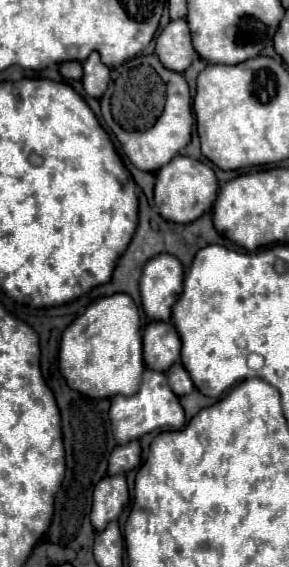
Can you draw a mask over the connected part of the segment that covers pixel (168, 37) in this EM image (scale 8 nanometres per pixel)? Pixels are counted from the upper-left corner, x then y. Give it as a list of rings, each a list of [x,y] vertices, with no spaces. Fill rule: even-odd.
[[[185,19],[169,21],[169,25],[157,37],[155,53],[169,71],[183,73],[191,65],[197,53],[191,45],[191,33]]]

